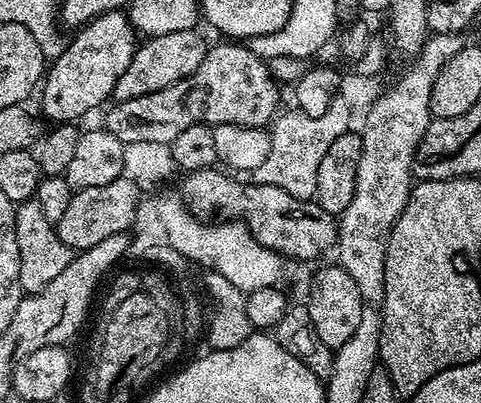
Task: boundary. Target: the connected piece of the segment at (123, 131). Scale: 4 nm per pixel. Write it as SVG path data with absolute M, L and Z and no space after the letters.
M220 41L209 46L202 65L166 89L138 97L121 99L107 108L106 129L124 144L162 142L171 145L174 137L190 125L246 125L267 128L278 114L281 84L272 75L272 68L247 45L236 41Z

